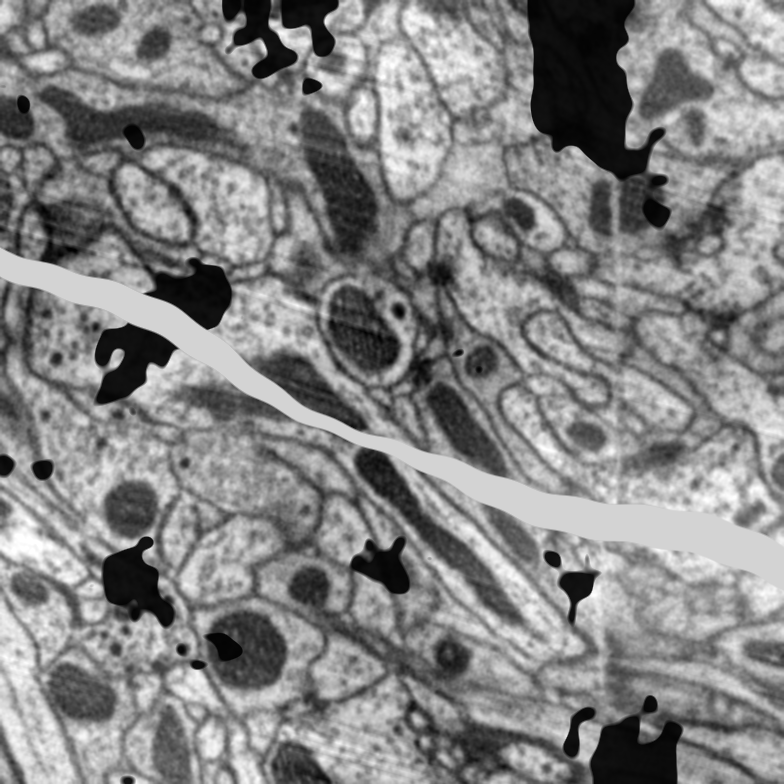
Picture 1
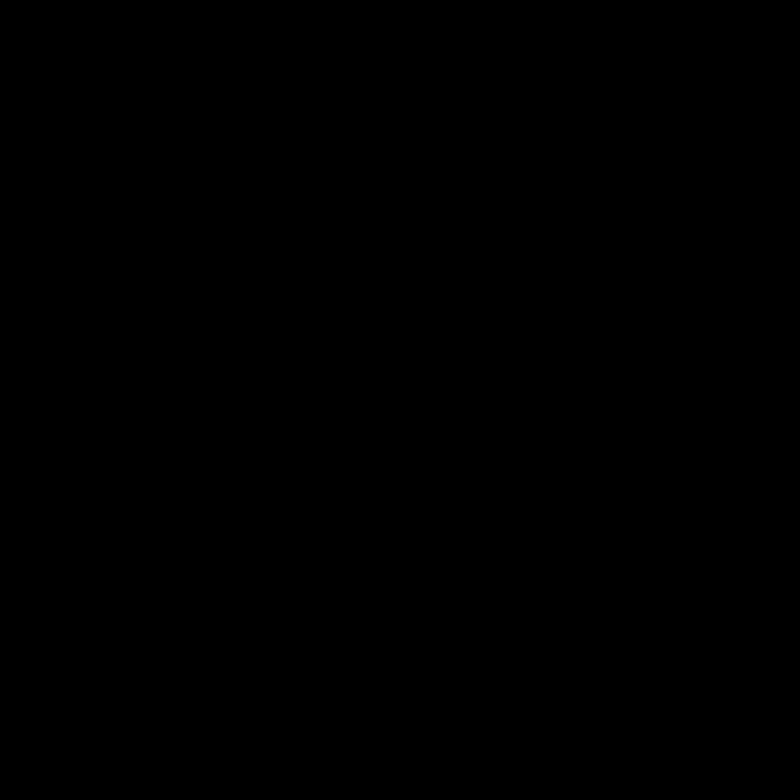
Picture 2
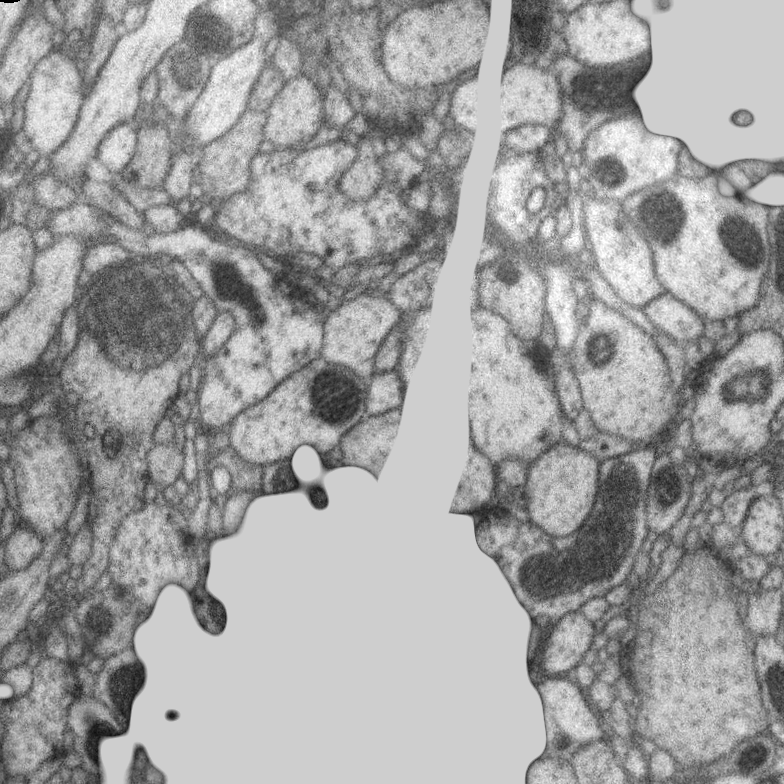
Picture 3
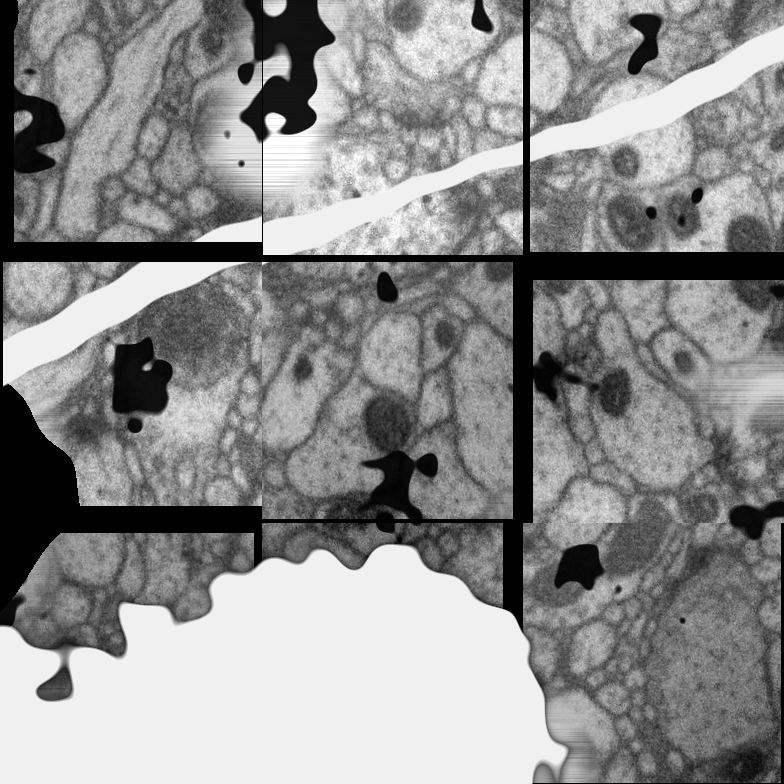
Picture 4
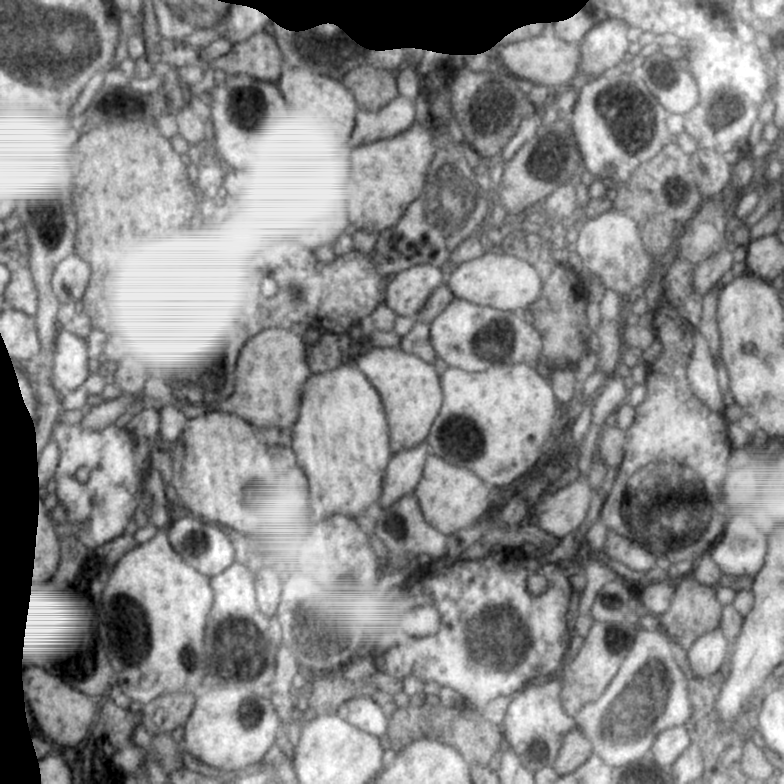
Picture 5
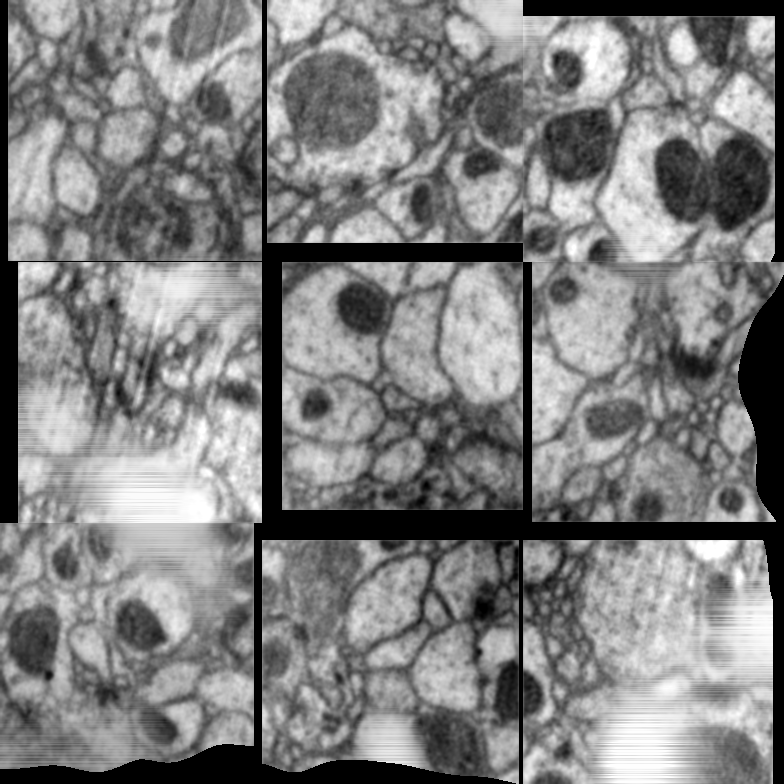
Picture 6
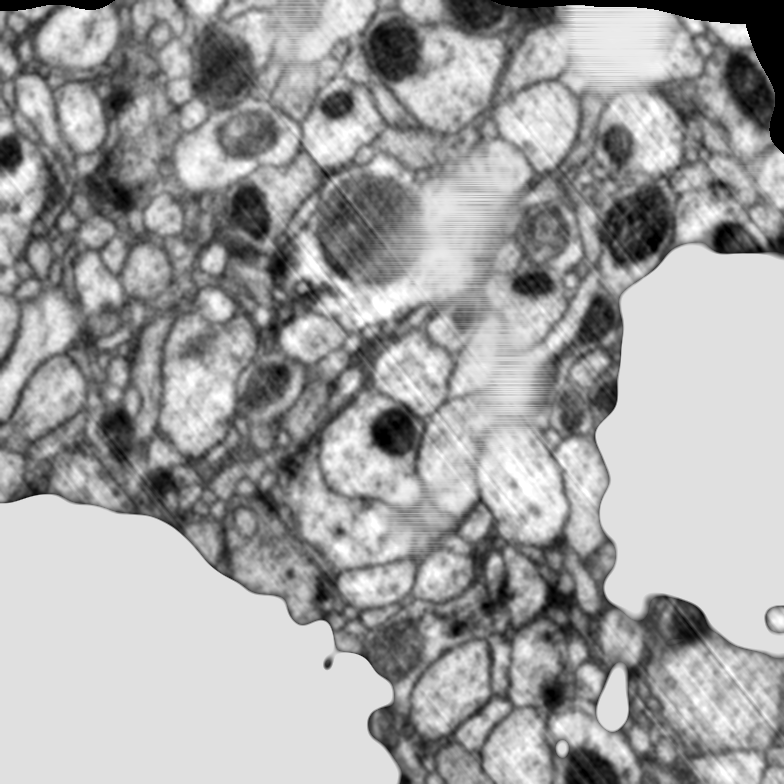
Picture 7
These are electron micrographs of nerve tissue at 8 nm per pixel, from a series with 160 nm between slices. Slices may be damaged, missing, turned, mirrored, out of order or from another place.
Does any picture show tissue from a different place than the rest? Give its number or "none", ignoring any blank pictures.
1

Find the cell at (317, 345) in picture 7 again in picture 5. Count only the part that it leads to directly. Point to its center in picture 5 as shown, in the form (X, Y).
(560, 512)

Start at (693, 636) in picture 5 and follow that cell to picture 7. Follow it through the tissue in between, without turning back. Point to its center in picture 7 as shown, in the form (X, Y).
(149, 271)

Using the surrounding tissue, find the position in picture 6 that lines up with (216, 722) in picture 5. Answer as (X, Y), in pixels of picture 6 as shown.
(593, 76)

